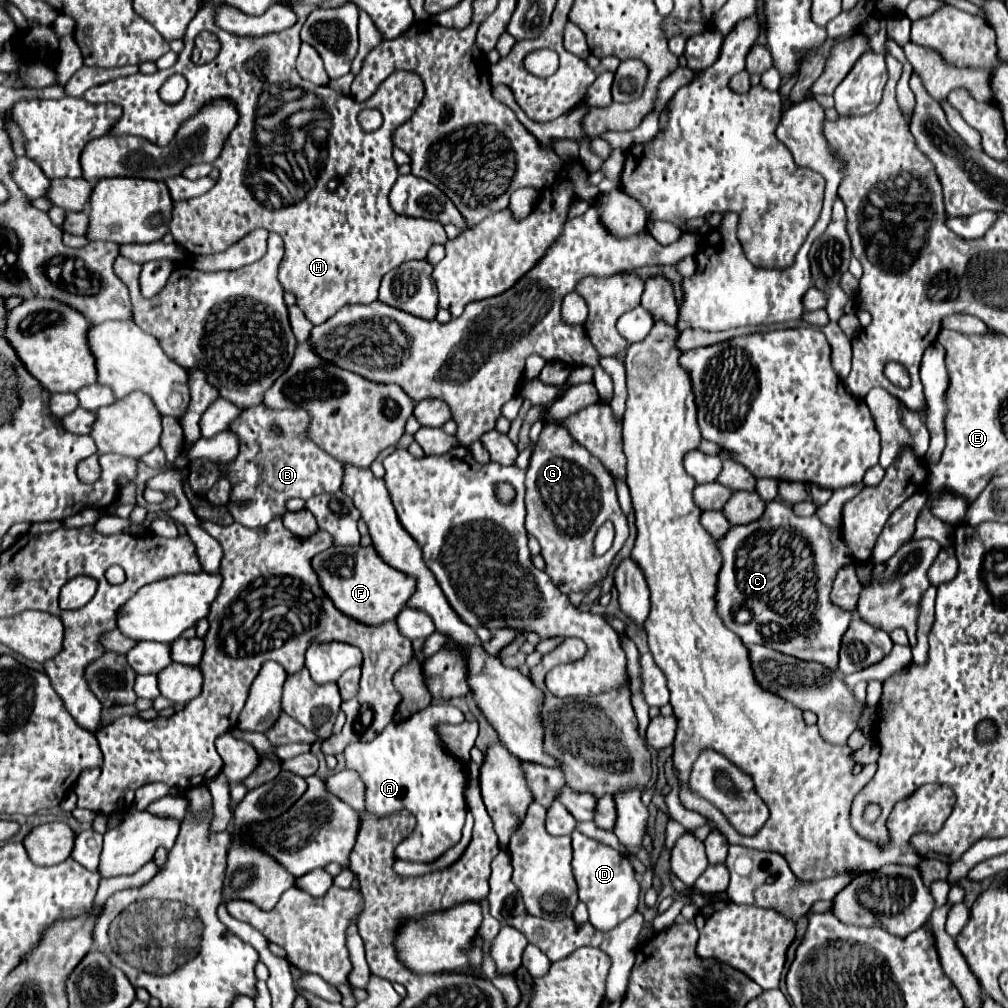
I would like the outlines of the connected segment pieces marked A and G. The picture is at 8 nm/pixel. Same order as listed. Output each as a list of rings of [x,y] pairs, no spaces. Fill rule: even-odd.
[[[438,702],[412,714],[408,720],[388,724],[372,742],[350,744],[344,750],[346,768],[356,770],[364,784],[364,812],[384,818],[398,810],[408,810],[416,818],[416,828],[394,850],[400,860],[430,864],[462,838],[468,772],[464,762],[448,752],[436,730],[440,724],[462,722],[464,714],[458,708]]]
[[[544,424],[532,450],[526,474],[526,528],[542,546],[546,574],[566,594],[584,592],[604,580],[612,560],[629,536],[627,517],[620,508],[614,478],[560,424]],[[606,520],[616,528],[616,542],[612,550],[596,558],[592,554],[592,536]]]

